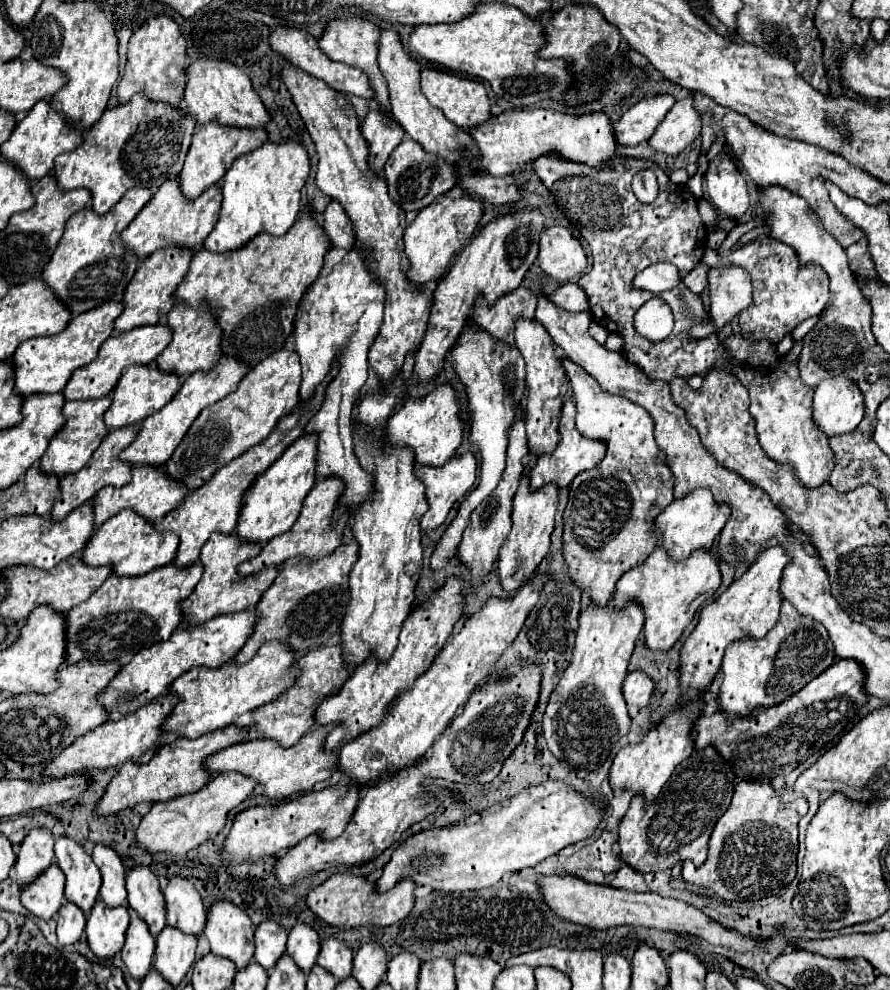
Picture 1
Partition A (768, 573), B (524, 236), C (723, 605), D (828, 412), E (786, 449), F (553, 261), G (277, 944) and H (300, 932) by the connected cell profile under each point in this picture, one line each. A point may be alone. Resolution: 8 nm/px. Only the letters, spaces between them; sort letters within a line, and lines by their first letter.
A C
B
D
E
F
G
H

